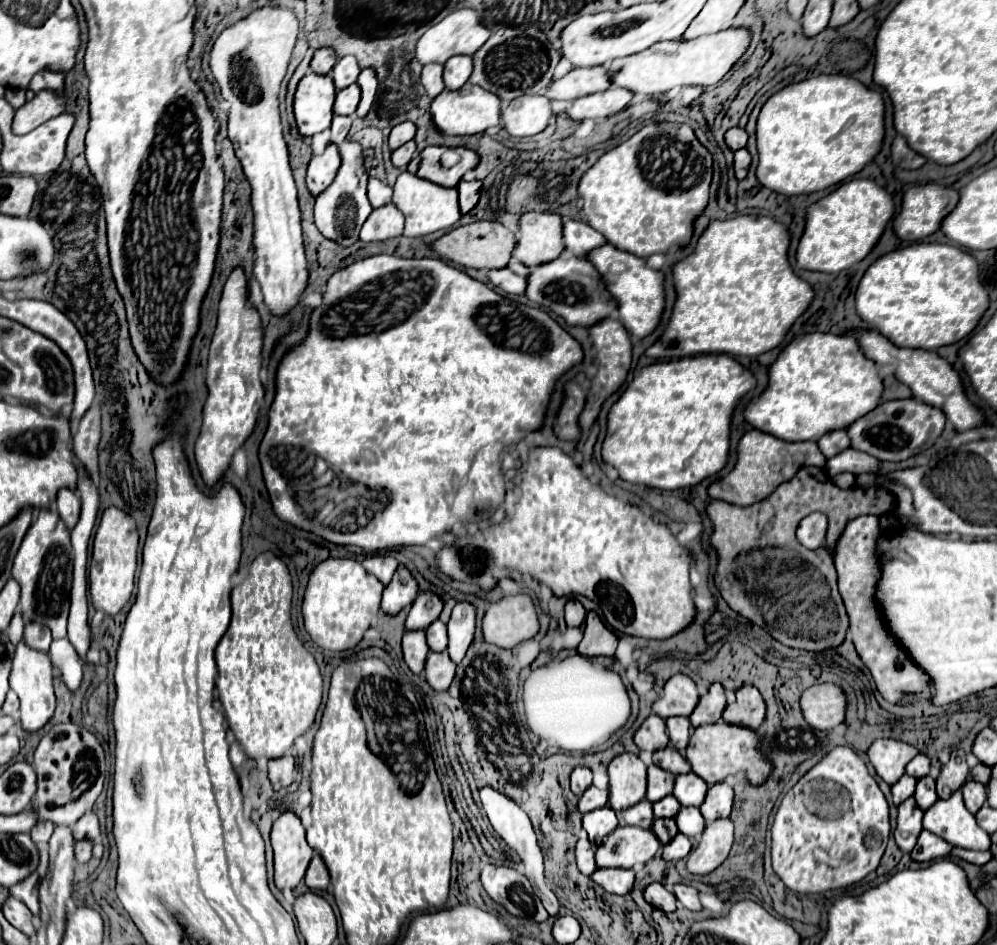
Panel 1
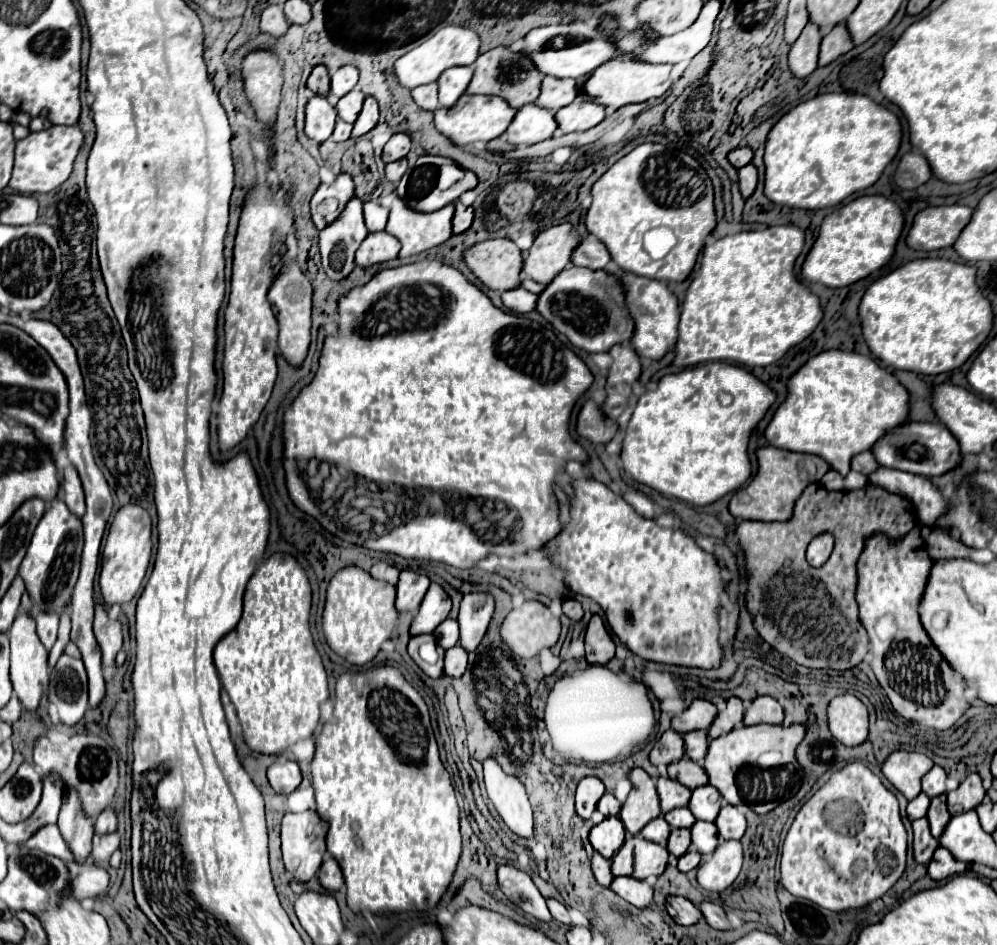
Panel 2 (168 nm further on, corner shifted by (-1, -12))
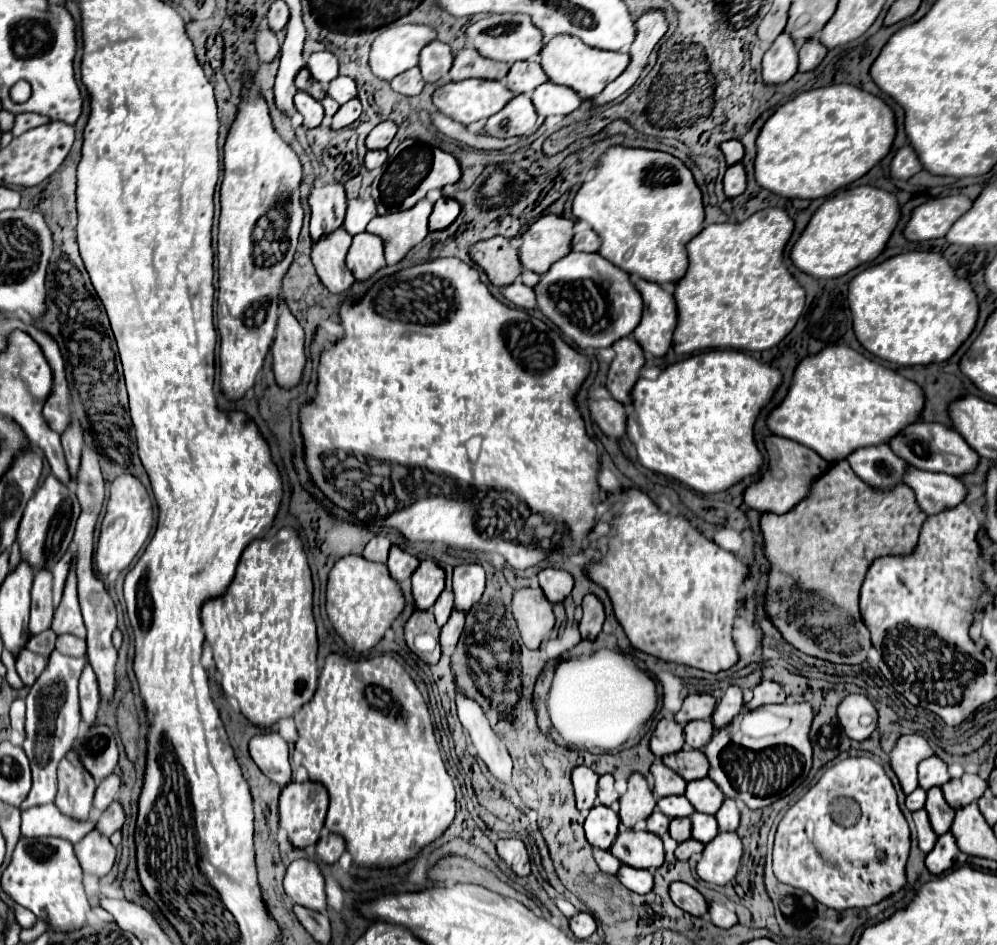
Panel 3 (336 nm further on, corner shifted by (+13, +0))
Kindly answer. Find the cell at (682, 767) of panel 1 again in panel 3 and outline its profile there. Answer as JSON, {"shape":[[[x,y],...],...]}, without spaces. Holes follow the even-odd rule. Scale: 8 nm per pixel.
{"shape":[[[690,749],[690,751],[678,751],[678,753],[672,753],[672,755],[666,755],[664,757],[664,763],[674,769],[680,777],[684,777],[686,781],[696,781],[696,779],[702,779],[708,775],[708,767],[710,763],[706,761],[706,755],[702,751],[696,751],[696,749]]]}

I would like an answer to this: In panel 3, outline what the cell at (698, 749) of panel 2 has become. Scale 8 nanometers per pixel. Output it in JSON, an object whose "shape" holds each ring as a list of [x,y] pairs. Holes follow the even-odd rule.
{"shape":[[[690,721],[684,727],[684,735],[686,735],[686,745],[692,749],[704,749],[710,741],[710,737],[714,735],[714,725],[712,721]]]}

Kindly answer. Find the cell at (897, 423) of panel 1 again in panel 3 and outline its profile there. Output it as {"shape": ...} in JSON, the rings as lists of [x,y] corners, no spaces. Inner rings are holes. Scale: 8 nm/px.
{"shape":[[[918,421],[914,425],[908,425],[900,435],[896,435],[890,441],[890,447],[894,449],[896,455],[900,455],[912,467],[922,469],[922,471],[936,471],[936,473],[948,473],[948,475],[962,477],[966,473],[974,473],[980,463],[980,455],[974,453],[970,445],[966,445],[966,439],[956,429],[948,429],[940,423]]]}

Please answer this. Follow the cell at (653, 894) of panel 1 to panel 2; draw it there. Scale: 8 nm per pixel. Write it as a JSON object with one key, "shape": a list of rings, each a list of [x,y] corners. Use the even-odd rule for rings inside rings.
{"shape":[[[666,897],[666,911],[678,925],[694,925],[702,913],[684,897]]]}

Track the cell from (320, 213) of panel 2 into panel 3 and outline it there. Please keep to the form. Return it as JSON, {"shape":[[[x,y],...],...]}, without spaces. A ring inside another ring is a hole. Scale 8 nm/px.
{"shape":[[[328,183],[324,187],[312,187],[308,197],[312,219],[310,219],[310,237],[318,241],[326,233],[342,227],[346,213],[346,195],[340,183]]]}

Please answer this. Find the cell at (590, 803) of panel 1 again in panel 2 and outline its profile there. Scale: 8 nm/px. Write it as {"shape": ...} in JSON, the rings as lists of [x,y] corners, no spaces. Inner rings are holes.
{"shape":[[[604,793],[604,797],[598,801],[598,807],[596,807],[604,817],[610,817],[610,815],[616,815],[620,811],[620,803],[610,795],[610,793]]]}

